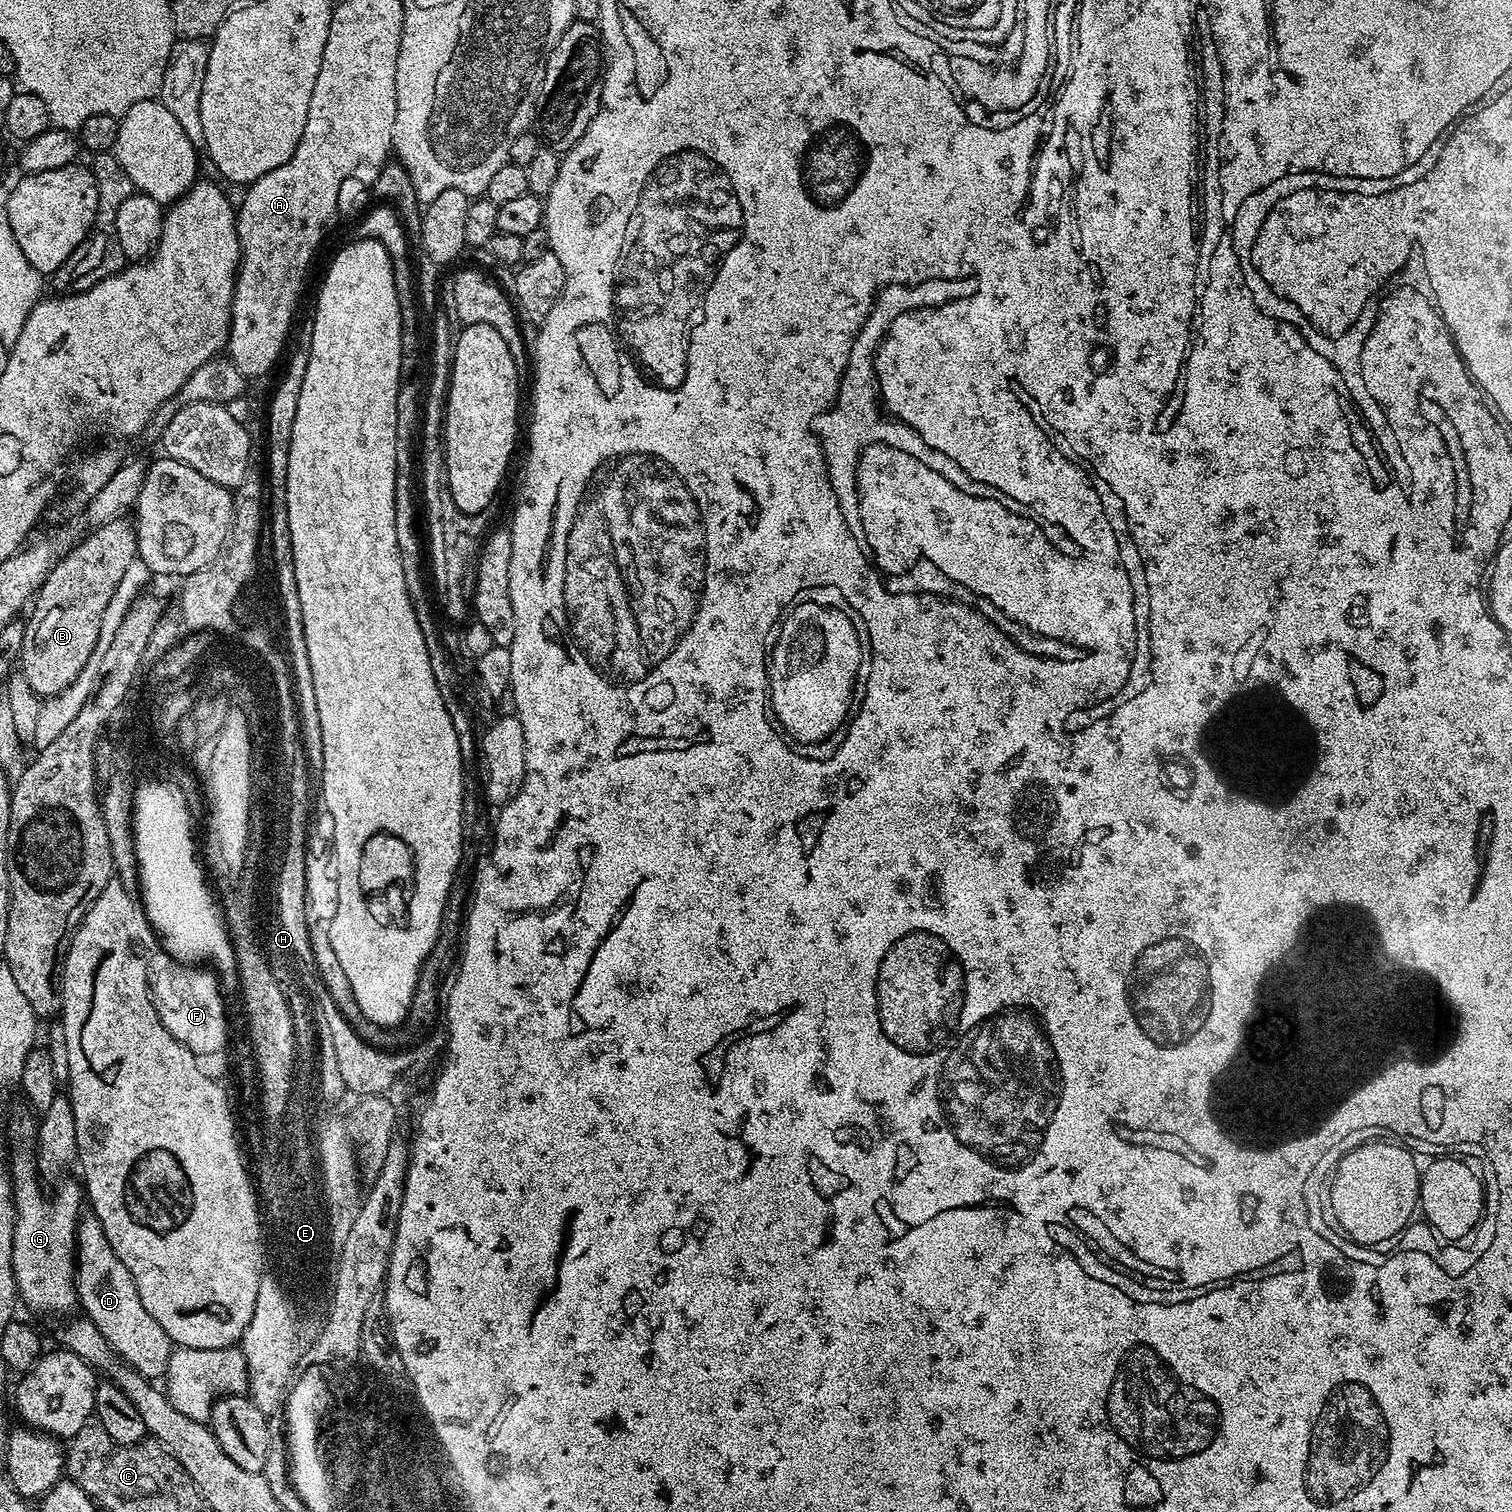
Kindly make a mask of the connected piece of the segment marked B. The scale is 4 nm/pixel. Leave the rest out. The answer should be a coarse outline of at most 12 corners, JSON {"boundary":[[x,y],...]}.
{"boundary":[[136,525],[89,531],[34,597],[18,672],[41,698],[80,676],[138,556]]}

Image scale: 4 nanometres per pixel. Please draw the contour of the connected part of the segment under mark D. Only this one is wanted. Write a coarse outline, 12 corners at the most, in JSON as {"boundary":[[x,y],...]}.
{"boundary":[[100,1220],[76,1230],[76,1294],[121,1359],[163,1377],[171,1340]]}

